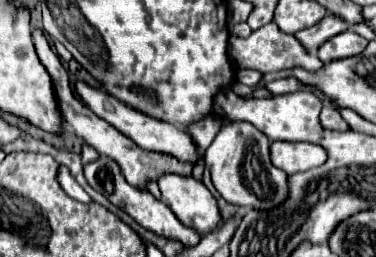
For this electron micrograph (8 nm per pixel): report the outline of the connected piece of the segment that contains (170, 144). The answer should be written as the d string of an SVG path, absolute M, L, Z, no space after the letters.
M76 82L76 92L80 94L82 102L96 114L100 116L102 120L106 120L108 124L112 124L118 132L122 132L124 136L128 136L130 140L134 140L140 148L144 150L150 150L150 152L160 152L160 154L170 154L170 156L176 156L176 160L184 160L188 164L196 164L202 156L192 140L192 136L182 130L182 128L176 128L172 124L166 124L166 122L160 122L160 120L154 120L150 116L144 116L132 108L128 108L126 104L118 102L116 98L108 96L104 90L98 90L98 88L90 88L88 84L84 82Z

